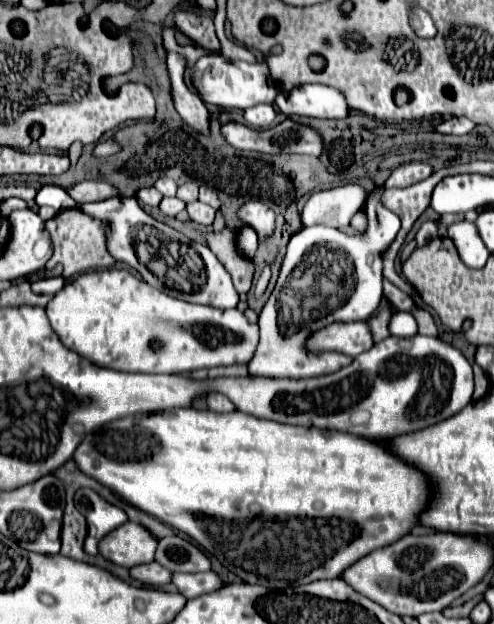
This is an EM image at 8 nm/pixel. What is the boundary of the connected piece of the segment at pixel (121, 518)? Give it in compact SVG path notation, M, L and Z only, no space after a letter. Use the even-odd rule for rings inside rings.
M78 489L74 495L74 505L86 517L86 521L96 527L96 537L86 537L86 545L84 545L86 553L90 553L90 555L98 553L98 541L108 531L112 531L128 521L126 513L122 509L110 505L92 489Z

